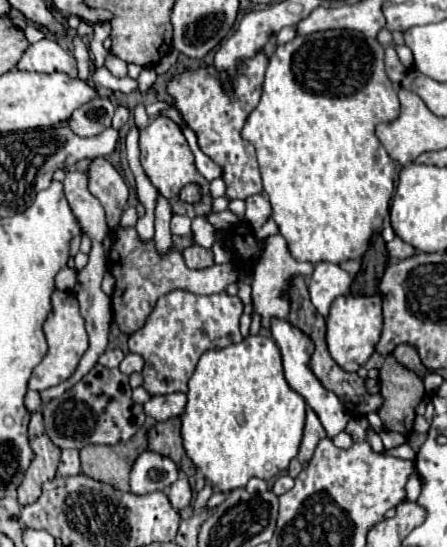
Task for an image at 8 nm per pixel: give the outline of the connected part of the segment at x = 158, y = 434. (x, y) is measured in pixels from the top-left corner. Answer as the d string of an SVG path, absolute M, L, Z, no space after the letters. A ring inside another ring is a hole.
M170 418L166 422L156 422L148 430L148 448L152 452L158 452L162 456L170 456L186 476L192 476L196 472L194 464L186 456L182 448L180 438L180 418Z

